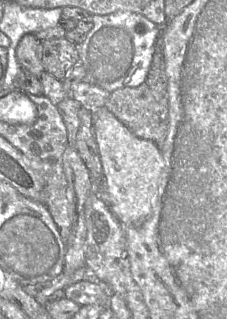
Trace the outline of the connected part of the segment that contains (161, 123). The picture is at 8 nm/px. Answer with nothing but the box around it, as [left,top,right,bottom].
[105,34,169,151]

